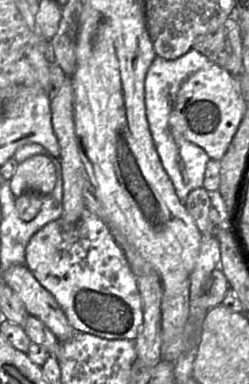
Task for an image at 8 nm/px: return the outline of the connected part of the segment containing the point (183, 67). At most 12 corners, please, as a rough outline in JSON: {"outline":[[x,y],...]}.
{"outline":[[195,49],[156,56],[146,115],[163,168],[183,203],[211,159],[176,129],[176,99],[212,64]]}

